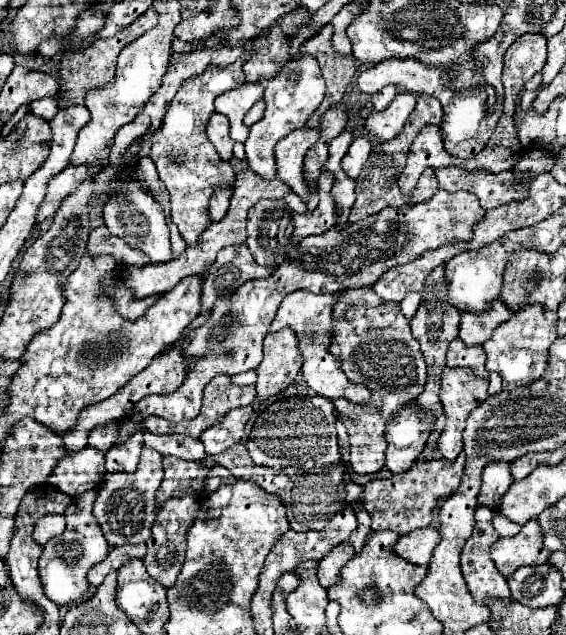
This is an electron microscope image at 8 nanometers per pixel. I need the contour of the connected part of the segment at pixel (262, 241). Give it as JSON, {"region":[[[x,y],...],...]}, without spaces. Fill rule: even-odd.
{"region":[[[321,172],[319,186],[317,186],[319,188],[319,206],[313,212],[297,214],[287,206],[285,200],[261,200],[249,210],[249,216],[247,216],[247,242],[245,244],[251,250],[257,264],[267,266],[267,268],[277,268],[279,264],[283,264],[283,260],[287,258],[291,248],[295,248],[295,244],[299,244],[305,236],[323,234],[331,226],[337,224],[339,212],[337,212],[337,206],[335,206],[335,198],[331,194],[333,184],[335,184],[335,178],[329,176],[327,172]]]}

